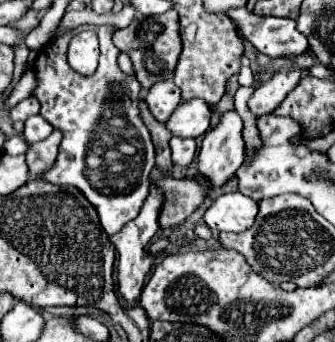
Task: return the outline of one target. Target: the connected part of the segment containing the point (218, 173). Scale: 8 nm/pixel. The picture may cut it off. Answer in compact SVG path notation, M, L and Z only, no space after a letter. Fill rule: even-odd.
M235 109L221 115L219 123L205 133L199 149L197 169L213 187L221 187L245 157L243 121Z

